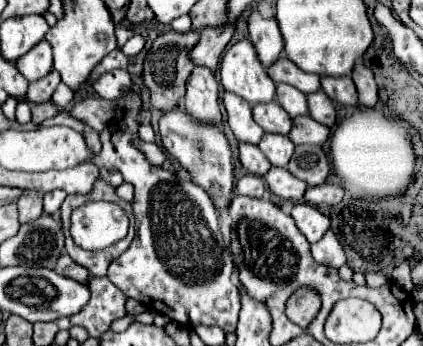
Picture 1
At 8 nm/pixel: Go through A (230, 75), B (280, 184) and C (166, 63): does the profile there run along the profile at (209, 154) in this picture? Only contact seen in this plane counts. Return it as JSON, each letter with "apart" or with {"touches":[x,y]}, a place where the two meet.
{"A":"apart","B":"apart","C":{"touches":[172,110]}}

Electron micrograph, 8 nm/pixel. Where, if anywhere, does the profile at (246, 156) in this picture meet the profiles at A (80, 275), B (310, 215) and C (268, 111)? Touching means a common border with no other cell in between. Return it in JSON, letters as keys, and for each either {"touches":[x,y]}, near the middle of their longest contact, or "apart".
{"A":"apart","B":"apart","C":"apart"}

